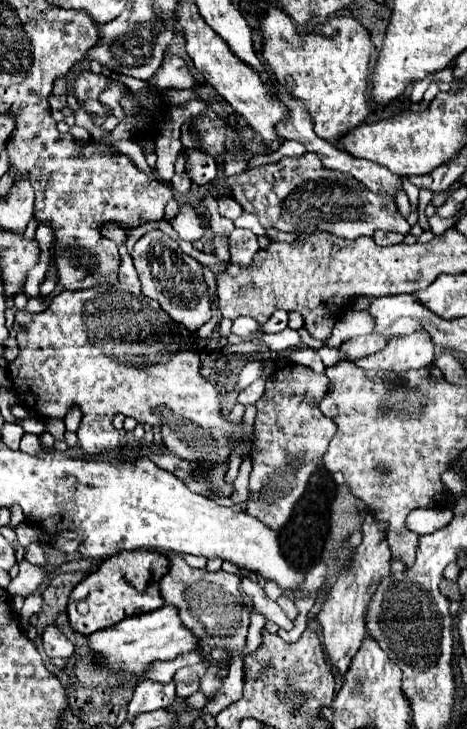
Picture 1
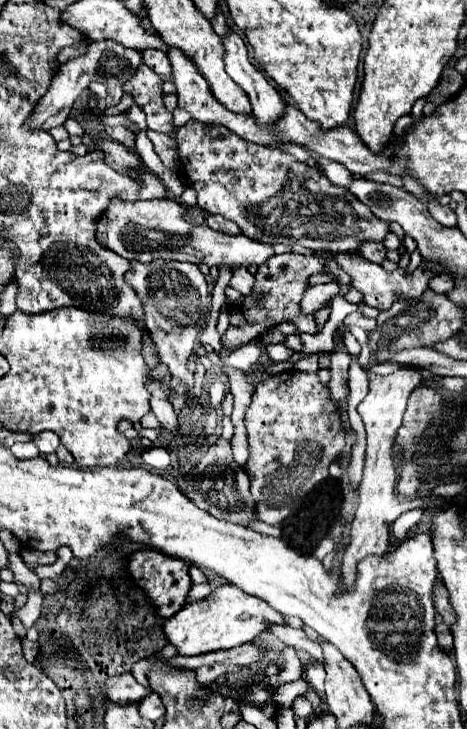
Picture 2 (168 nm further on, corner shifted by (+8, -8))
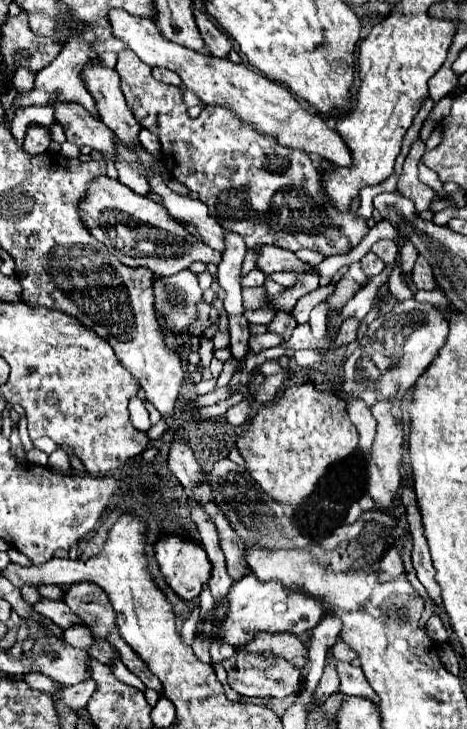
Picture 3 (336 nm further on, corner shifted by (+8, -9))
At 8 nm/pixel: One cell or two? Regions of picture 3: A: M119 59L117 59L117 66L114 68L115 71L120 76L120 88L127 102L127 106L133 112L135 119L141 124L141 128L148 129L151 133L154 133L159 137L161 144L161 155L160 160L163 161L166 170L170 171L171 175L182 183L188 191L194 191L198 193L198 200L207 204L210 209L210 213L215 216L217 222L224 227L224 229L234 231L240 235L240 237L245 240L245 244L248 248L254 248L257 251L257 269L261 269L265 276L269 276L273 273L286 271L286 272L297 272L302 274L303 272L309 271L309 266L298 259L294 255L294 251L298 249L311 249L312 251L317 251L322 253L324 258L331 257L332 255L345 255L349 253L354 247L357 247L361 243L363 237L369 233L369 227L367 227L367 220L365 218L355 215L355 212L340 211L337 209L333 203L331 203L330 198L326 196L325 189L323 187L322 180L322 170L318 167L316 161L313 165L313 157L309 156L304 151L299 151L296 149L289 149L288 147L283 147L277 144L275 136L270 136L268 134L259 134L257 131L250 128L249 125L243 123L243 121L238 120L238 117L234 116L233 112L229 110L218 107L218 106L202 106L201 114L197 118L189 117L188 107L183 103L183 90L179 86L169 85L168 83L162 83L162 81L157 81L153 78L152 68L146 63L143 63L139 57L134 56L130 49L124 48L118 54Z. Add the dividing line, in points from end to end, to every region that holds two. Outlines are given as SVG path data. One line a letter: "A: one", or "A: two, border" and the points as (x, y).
A: two, border (254, 248), (260, 244), (273, 244), (293, 252)

